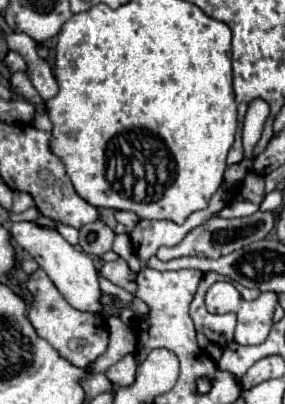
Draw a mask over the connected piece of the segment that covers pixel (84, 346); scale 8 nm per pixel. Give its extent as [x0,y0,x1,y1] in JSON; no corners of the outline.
[27,268,109,372]

